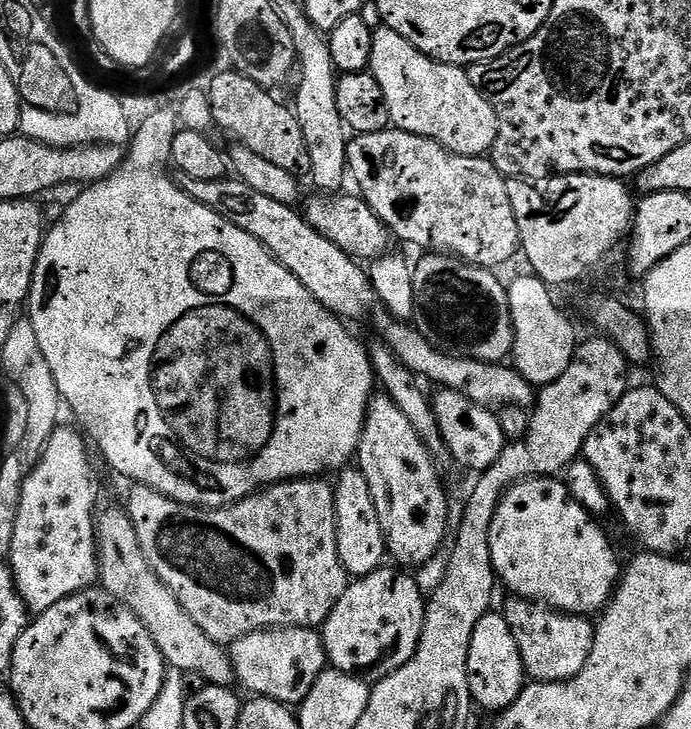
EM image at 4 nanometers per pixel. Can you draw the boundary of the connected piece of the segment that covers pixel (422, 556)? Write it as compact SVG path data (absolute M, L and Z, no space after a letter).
M373 395L368 404L368 413L364 419L364 429L360 439L358 467L360 473L366 478L366 482L370 482L370 494L374 498L374 506L378 506L378 522L382 522L387 555L391 559L393 556L397 560L393 561L400 566L408 566L404 564L421 566L429 562L445 545L443 544L444 536L449 535L450 505L448 505L448 496L444 493L443 482L445 481L442 479L440 469L436 467L436 463L428 453L428 448L422 442L422 438L418 438L418 430L410 426L410 418L406 418L406 414L402 414L402 410L394 406L389 396Z

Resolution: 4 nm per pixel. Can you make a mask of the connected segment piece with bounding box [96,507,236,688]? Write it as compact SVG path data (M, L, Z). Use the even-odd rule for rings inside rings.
M123 507L99 509L96 518L96 557L100 563L99 587L109 592L118 603L125 604L140 619L142 626L146 626L169 669L198 674L205 685L232 688L236 684L229 649L214 642L214 638L210 638L206 630L202 630L202 626L198 626L198 622L186 614L162 578L158 578L146 554L142 554L134 522Z

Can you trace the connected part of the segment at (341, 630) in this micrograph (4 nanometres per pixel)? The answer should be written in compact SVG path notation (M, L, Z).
M396 566L388 567L353 579L322 625L328 664L337 672L359 676L365 682L381 680L406 666L424 625L426 596L420 592L416 576L407 576L407 571Z

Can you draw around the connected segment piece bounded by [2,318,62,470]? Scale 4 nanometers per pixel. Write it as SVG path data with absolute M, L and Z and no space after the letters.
M27 318L16 321L16 325L10 330L10 336L2 346L4 352L4 368L8 371L11 383L18 390L22 390L22 398L26 398L26 438L14 450L15 456L20 459L20 465L25 468L38 466L42 458L42 450L50 438L50 434L58 427L56 420L62 412L62 401L58 382L54 382L54 374L42 355L42 349L38 347L38 338L34 334L34 326Z

